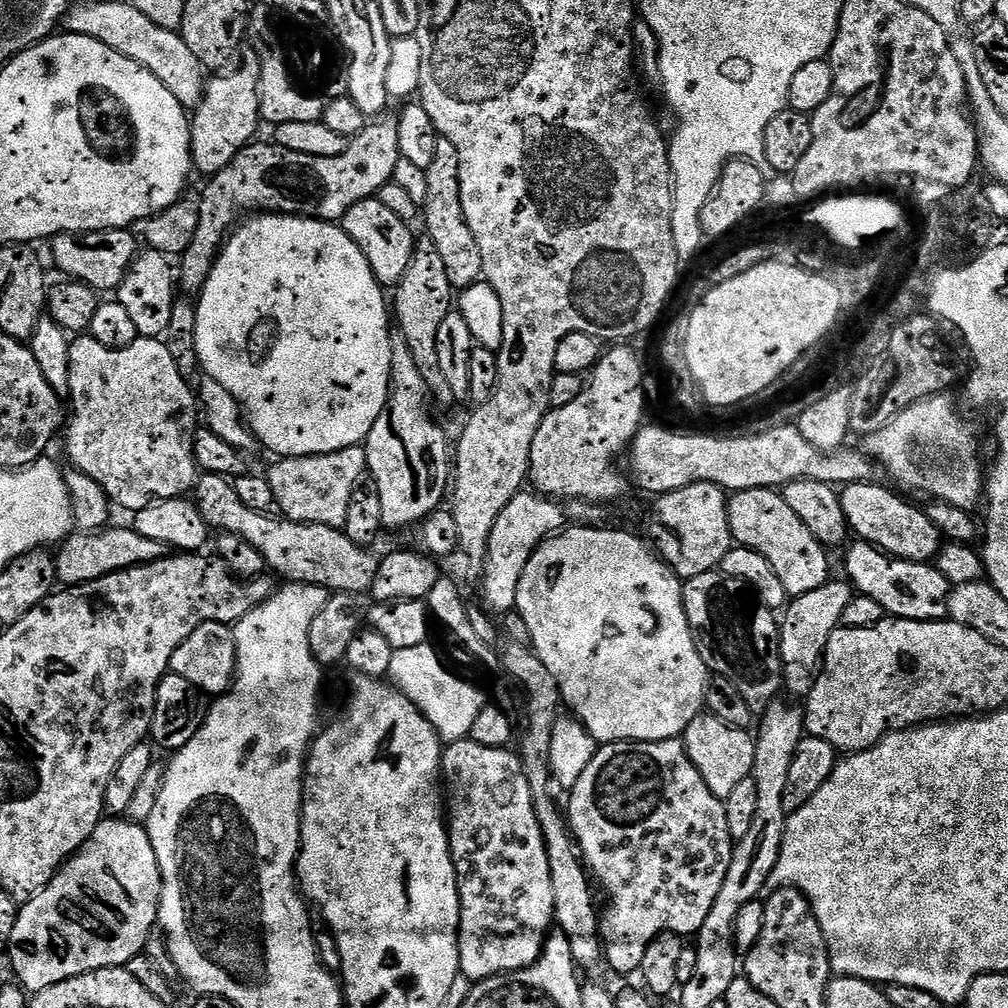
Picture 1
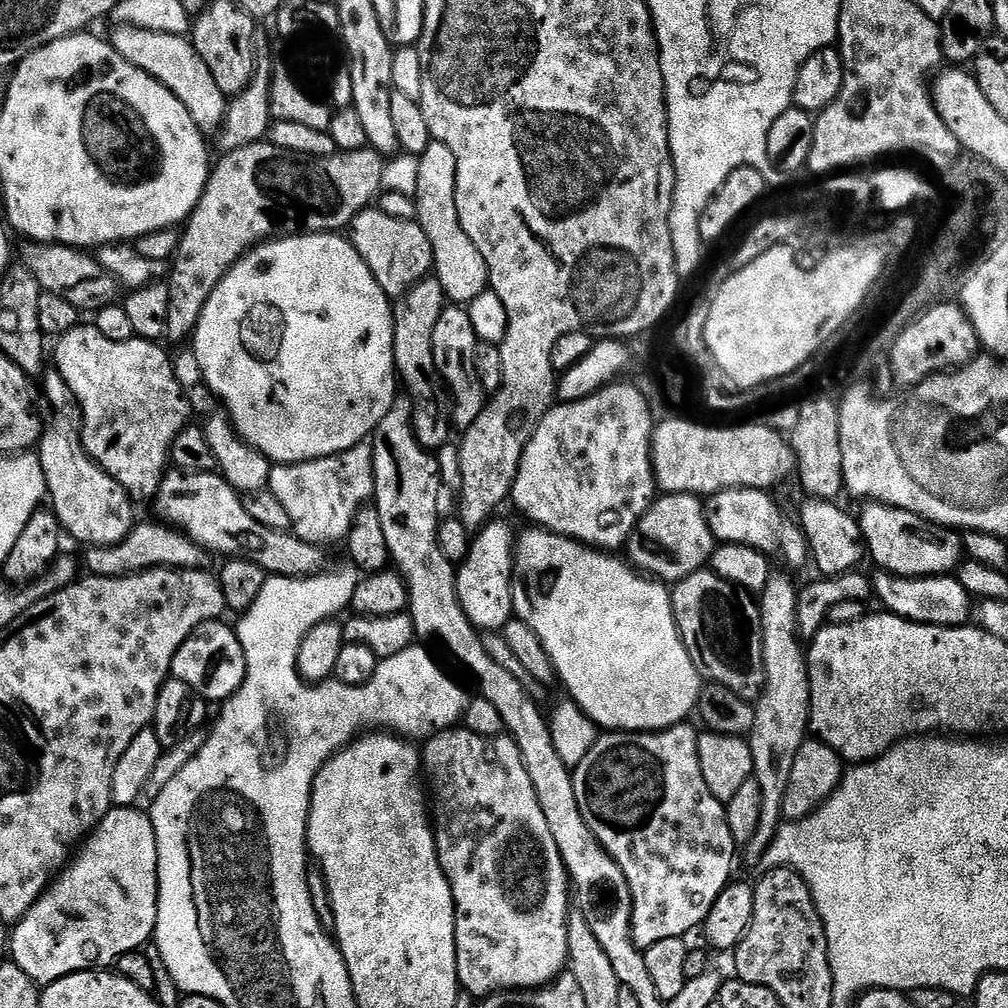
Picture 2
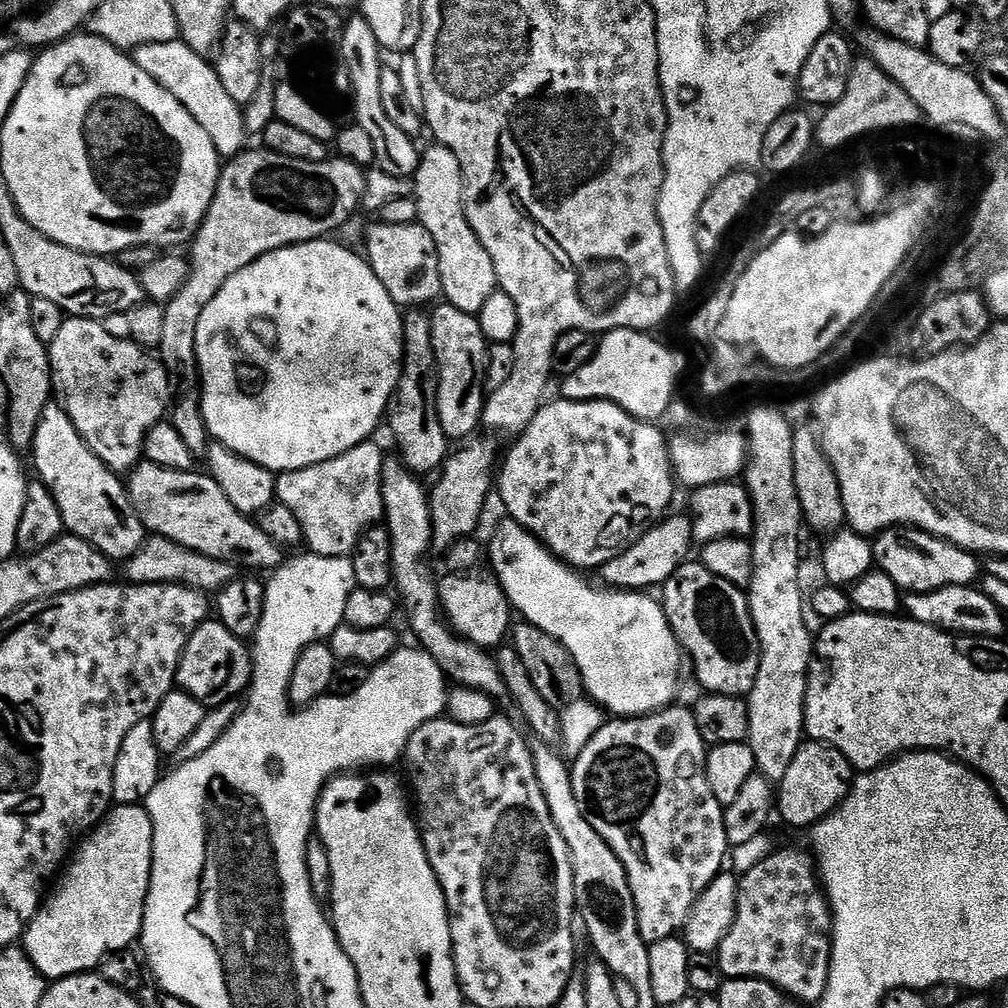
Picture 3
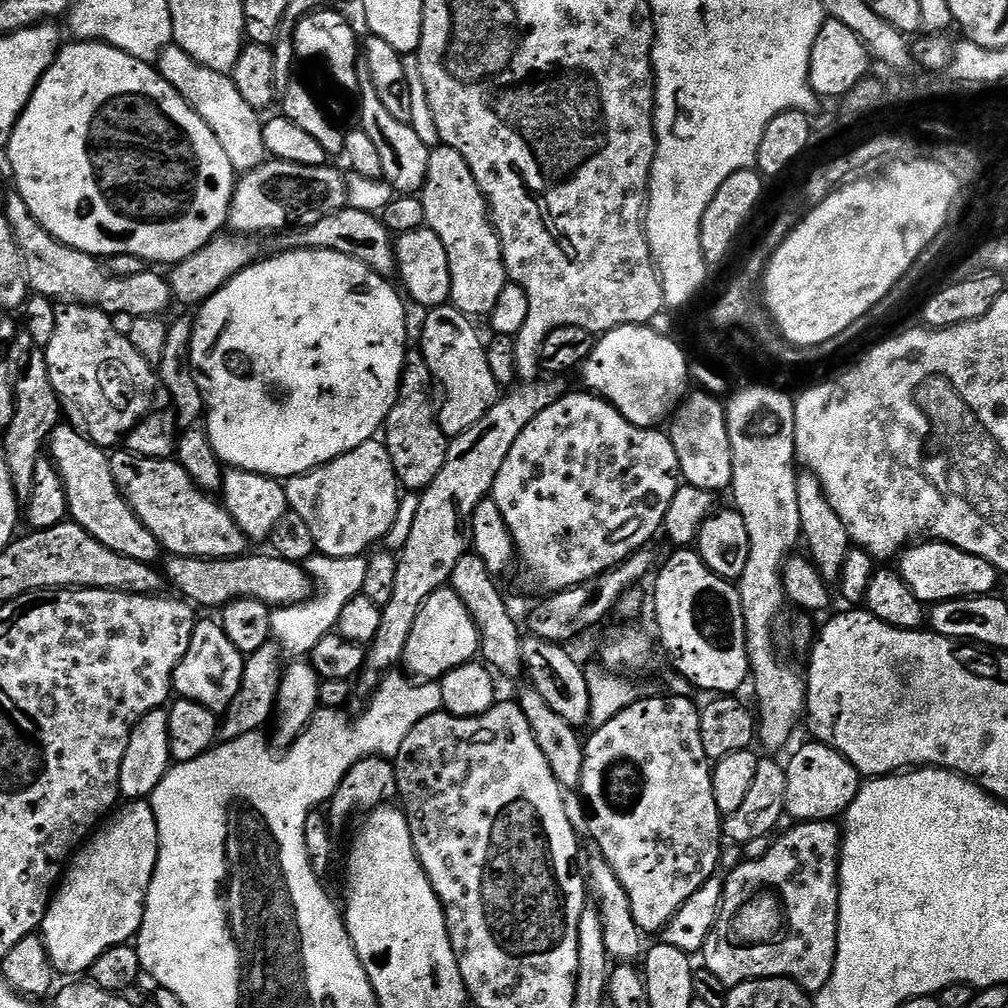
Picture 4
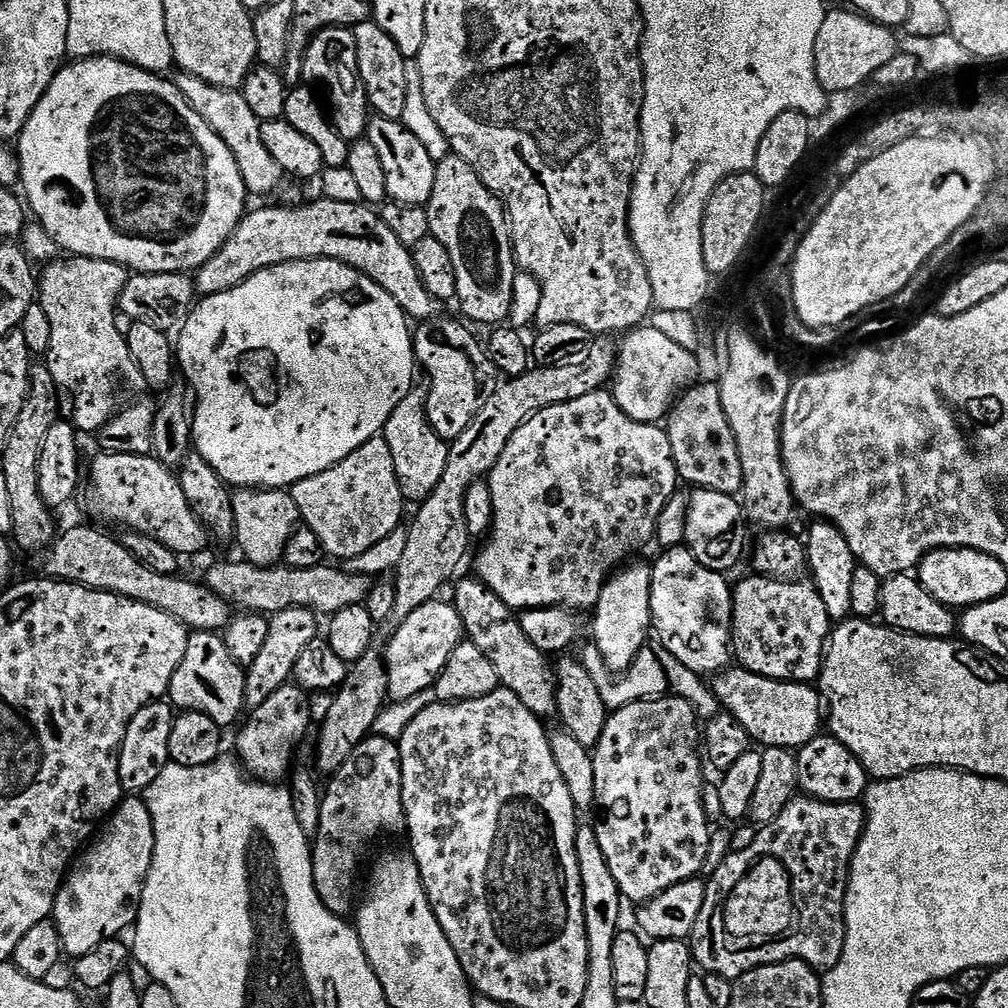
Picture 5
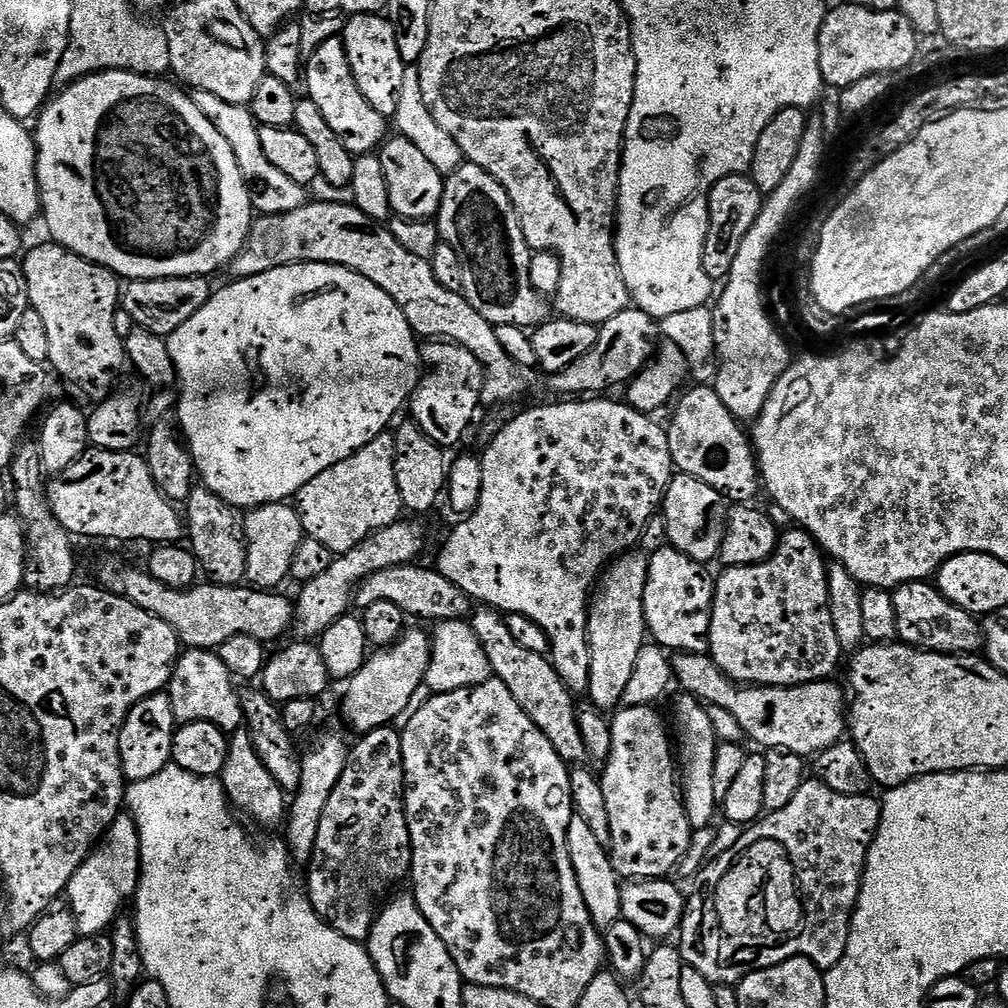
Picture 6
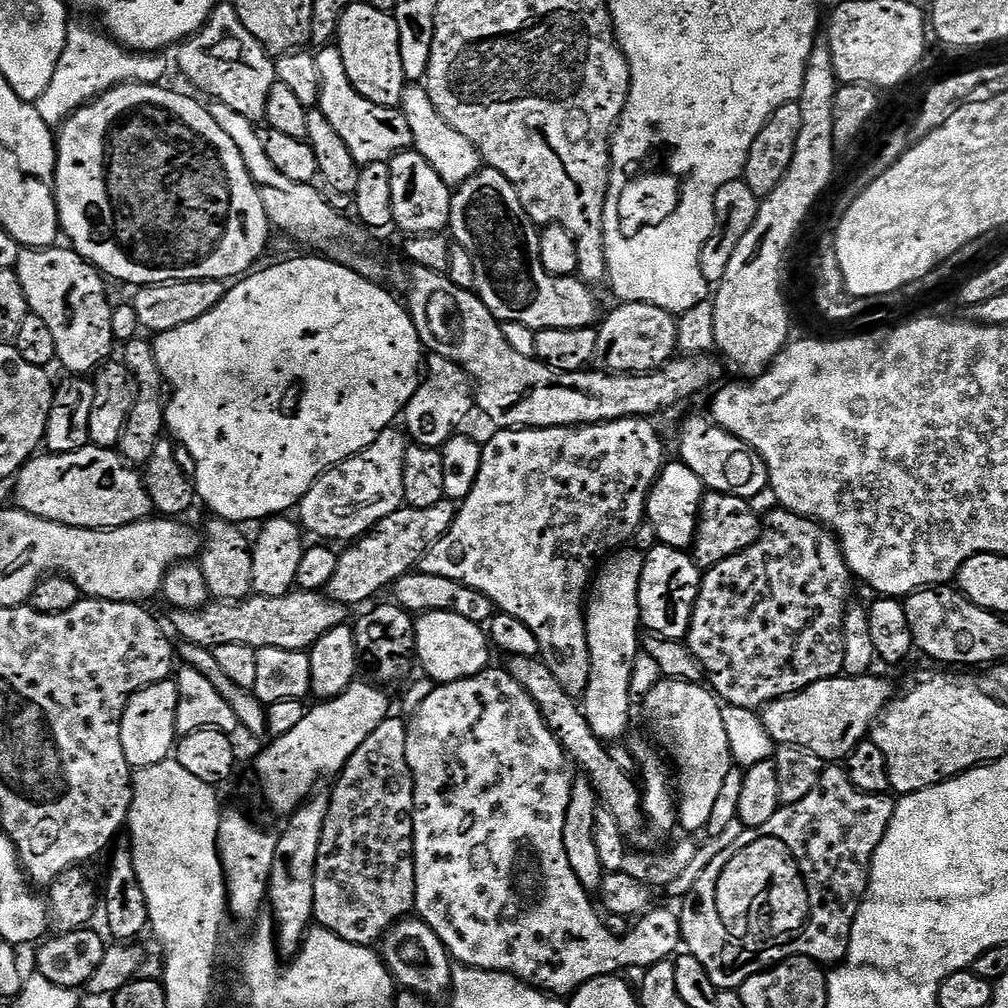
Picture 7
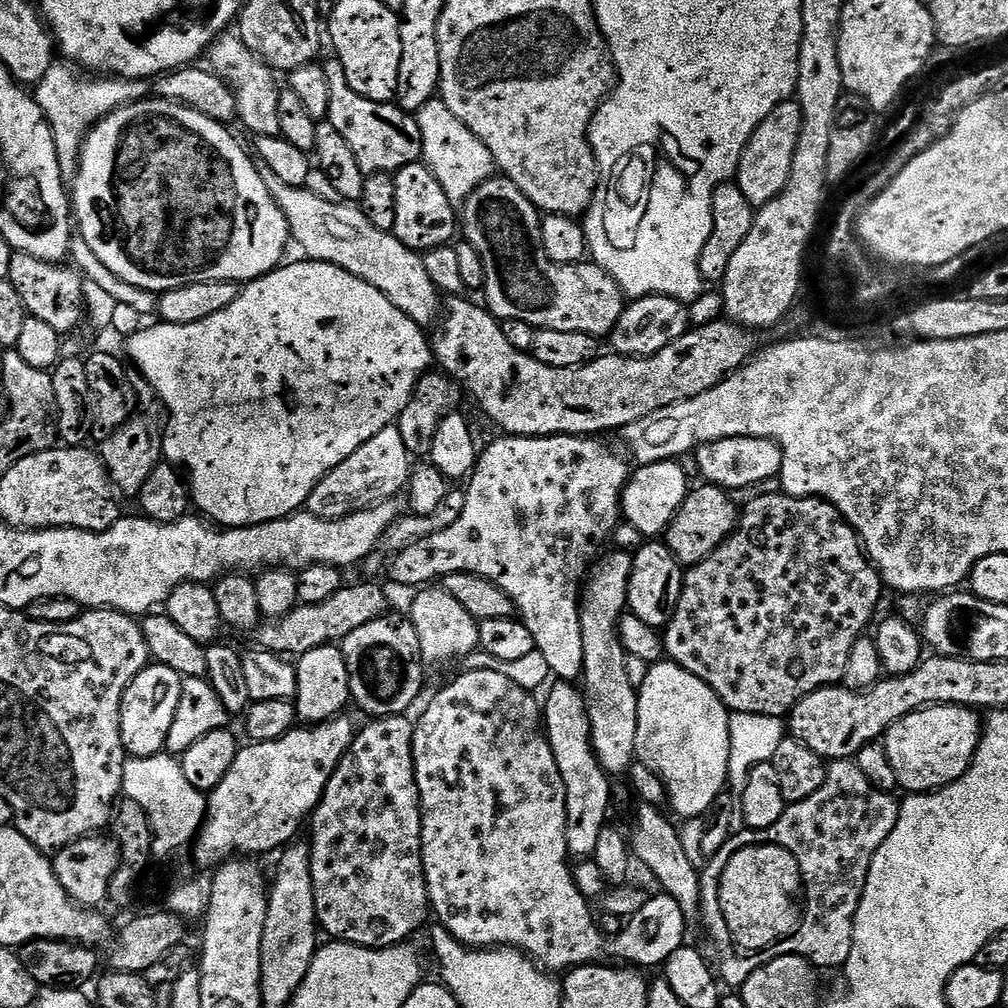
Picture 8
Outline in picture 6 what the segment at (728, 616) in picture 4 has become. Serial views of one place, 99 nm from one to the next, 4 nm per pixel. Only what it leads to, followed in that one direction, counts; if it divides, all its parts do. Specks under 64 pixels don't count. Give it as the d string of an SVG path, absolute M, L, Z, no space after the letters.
M665 546L651 553L648 562L648 577L644 600L644 616L647 631L651 639L665 650L678 652L703 652L708 650L708 631L710 630L710 616L712 614L713 577L708 577L709 569L703 564L694 562L678 549Z

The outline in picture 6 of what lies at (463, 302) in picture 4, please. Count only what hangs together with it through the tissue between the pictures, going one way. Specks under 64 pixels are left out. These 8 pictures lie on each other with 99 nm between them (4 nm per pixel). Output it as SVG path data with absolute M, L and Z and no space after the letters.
M465 162L458 170L454 170L447 176L444 181L438 223L441 241L450 245L462 262L463 294L470 302L470 306L474 306L474 310L482 314L482 318L486 318L494 326L505 324L525 330L535 329L549 319L549 301L536 292L530 282L530 262L534 253L522 234L518 214L506 190L490 173L482 170L482 166Z

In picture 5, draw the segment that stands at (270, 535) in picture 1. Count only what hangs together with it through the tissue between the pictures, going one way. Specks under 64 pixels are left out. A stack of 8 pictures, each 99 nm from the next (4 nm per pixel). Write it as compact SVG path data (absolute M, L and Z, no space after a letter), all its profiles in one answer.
M97 455L92 464L92 508L104 520L121 524L129 533L156 539L180 558L196 556L210 541L210 533L195 516L182 492L179 475L155 456Z

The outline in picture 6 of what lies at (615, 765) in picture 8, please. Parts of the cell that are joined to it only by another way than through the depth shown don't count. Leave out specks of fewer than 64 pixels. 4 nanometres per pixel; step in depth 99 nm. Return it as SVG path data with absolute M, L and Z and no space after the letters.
M629 550L617 556L601 573L590 598L588 640L591 668L586 694L595 709L615 709L621 705L638 654L646 642L644 600L649 559L649 553L644 550Z

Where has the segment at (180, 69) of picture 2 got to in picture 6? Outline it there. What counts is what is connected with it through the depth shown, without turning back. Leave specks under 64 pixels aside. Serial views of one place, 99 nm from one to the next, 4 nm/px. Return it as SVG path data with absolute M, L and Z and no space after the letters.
M193 91L191 97L194 106L198 106L198 110L202 110L202 114L206 114L206 118L210 118L210 122L214 122L218 134L222 134L222 138L226 138L226 142L230 142L230 146L234 150L234 158L251 191L252 207L259 215L286 214L290 210L298 210L303 204L309 203L309 193L302 185L298 182L290 182L290 178L286 178L286 174L282 174L282 170L278 170L275 166L270 166L270 162L266 162L266 154L262 154L262 142L258 142L260 128L252 116L251 107L234 102L222 102L222 98L205 92Z

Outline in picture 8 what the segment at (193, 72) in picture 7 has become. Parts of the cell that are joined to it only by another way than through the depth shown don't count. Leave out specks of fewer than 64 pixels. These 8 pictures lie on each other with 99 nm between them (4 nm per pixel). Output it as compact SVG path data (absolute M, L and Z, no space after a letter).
M221 35L208 49L206 53L207 67L218 78L222 78L227 84L231 84L236 97L236 115L239 123L244 123L252 131L253 137L280 135L278 98L281 89L276 88L275 78L277 79L277 77L274 75L273 69L269 68L259 56L252 53L241 42L239 35L228 35Z

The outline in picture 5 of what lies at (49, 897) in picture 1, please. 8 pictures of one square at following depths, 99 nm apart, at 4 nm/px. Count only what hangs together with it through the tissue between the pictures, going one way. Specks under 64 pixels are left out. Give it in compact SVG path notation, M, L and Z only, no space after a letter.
M136 794L121 799L104 821L99 835L83 849L78 867L60 886L51 919L56 921L60 941L69 957L90 954L94 946L119 937L123 928L131 929L136 923L142 890L154 858L152 809L140 800L143 799Z

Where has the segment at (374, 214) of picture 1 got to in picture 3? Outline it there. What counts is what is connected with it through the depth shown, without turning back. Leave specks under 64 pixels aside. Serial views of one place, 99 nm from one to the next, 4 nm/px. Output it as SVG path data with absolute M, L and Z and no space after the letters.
M419 222L406 226L375 223L369 226L364 236L363 251L368 265L374 274L378 274L378 282L386 286L386 294L390 294L402 310L420 310L439 301L442 296L442 270L438 270L438 246L434 246L430 230L423 228Z

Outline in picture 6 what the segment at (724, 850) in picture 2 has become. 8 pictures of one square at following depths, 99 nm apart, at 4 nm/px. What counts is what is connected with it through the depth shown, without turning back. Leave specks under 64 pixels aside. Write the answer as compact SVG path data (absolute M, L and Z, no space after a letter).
M634 705L632 707L621 707L619 711L615 713L617 714L616 717L611 717L610 720L610 727L611 727L611 732L612 732L612 746L609 750L609 756L607 759L603 761L602 767L604 767L604 772L601 771L599 773L600 777L600 785L602 786L602 794L604 795L604 812L608 815L608 840L610 841L610 859L612 861L612 869L615 870L617 877L623 878L625 881L630 881L630 880L655 880L657 878L664 878L667 877L669 874L668 872L673 872L675 873L677 869L679 869L680 863L682 862L682 858L686 854L686 850L690 846L690 842L692 841L692 833L693 829L690 826L690 818L686 814L686 806L684 805L684 798L682 795L682 788L681 785L678 783L678 760L677 757L674 755L674 740L673 737L670 735L670 728L669 725L666 723L664 725L664 720L662 717L659 716L658 713L655 712L656 708L649 706L649 705Z

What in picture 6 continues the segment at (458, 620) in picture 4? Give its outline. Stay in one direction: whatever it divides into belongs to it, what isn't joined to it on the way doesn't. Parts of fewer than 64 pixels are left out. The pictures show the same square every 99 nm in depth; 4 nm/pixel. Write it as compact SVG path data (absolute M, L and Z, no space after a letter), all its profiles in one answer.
M411 628L395 644L373 651L361 666L360 672L347 681L344 716L356 734L372 732L396 722L392 720L398 719L400 715L403 717L413 707L412 699L415 698L416 691L424 688L426 670L432 657L432 641L427 631Z

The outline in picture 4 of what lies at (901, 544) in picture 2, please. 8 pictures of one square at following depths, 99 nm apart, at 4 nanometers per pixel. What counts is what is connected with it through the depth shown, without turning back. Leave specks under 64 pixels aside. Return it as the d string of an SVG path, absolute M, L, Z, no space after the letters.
M916 542L905 547L898 557L898 571L910 590L925 606L941 604L943 600L963 600L970 596L995 593L998 573L996 567L978 554L970 554L953 544Z

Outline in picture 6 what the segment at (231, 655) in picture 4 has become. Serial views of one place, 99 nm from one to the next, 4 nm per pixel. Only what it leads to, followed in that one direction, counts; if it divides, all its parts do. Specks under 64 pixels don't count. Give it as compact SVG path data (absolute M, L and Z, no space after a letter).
M190 648L181 651L180 658L172 670L172 681L168 684L166 695L172 703L174 718L180 724L210 722L225 734L237 731L244 724L237 681L232 672L226 670L220 655L207 648Z

